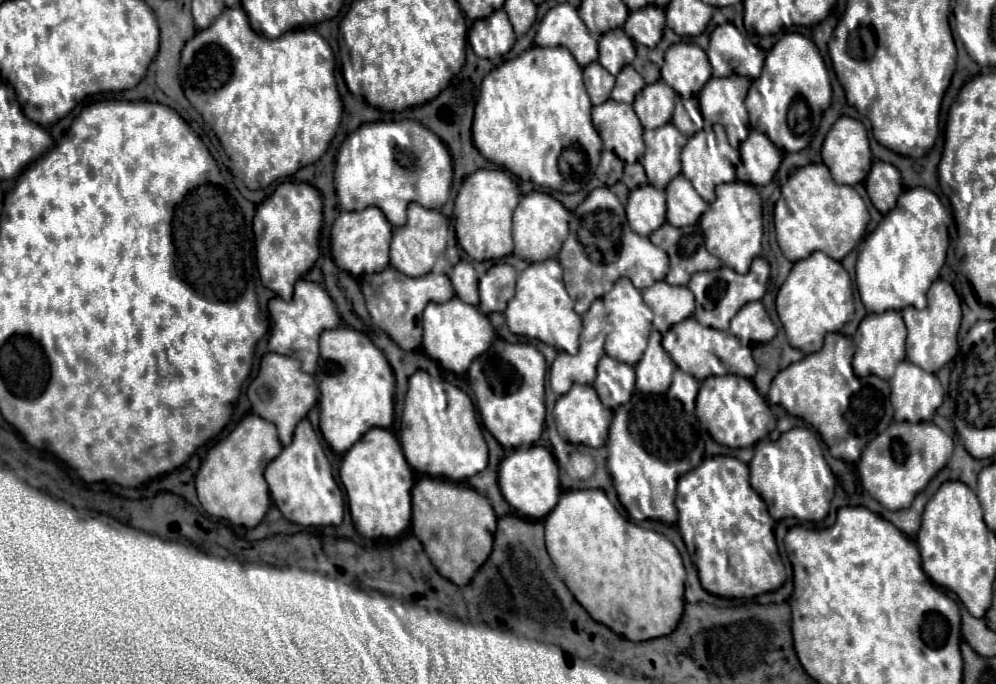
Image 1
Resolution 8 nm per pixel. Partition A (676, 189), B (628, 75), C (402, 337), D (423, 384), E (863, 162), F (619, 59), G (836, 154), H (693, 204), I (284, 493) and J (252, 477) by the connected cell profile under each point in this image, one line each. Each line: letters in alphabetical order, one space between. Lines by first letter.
A H
B
C
D
E G
F
I
J

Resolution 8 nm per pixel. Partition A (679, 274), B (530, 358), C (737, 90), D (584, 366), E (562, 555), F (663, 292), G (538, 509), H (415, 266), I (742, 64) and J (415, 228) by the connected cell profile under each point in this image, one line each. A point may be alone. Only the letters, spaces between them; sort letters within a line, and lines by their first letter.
A
B
C
D
E
F
G
H J
I

